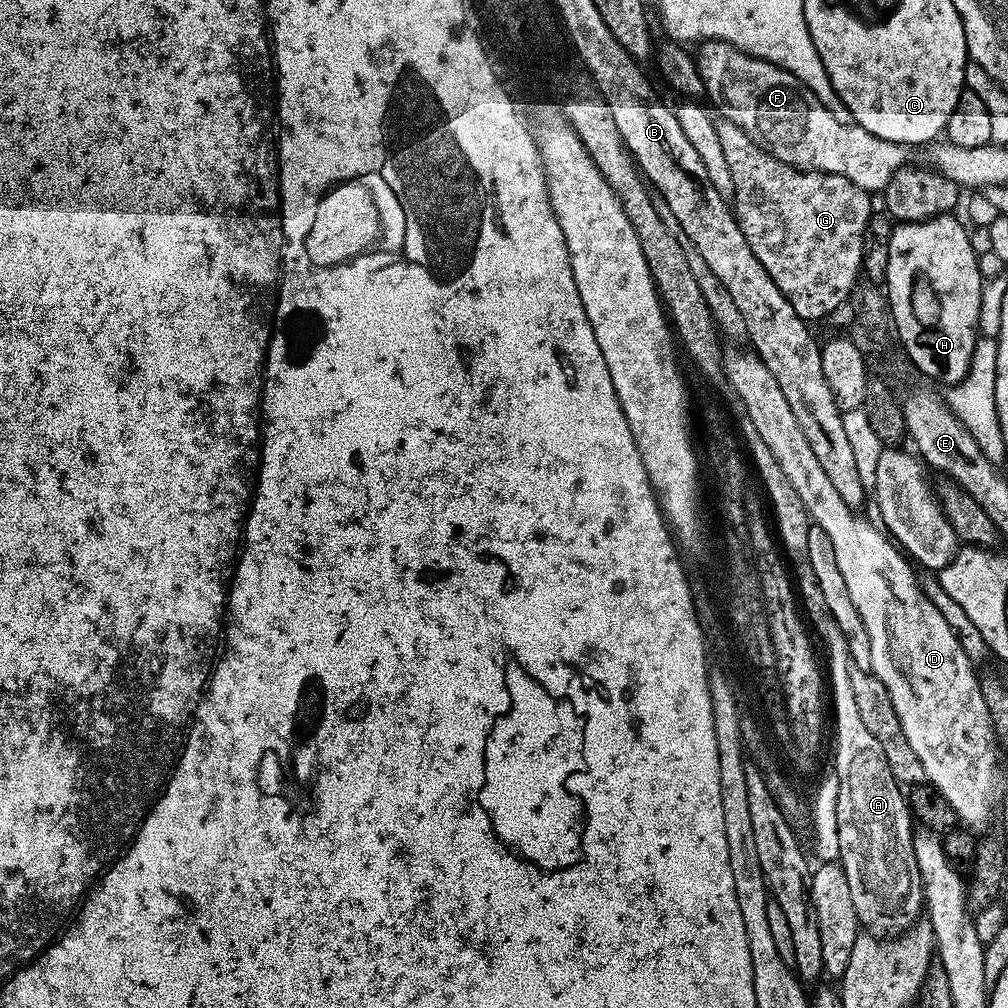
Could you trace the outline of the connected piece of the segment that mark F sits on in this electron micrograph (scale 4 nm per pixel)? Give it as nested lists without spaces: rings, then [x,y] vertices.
[[[706,40],[694,52],[697,70],[705,83],[705,97],[712,99],[711,107],[723,119],[734,122],[762,150],[769,152],[778,162],[786,162],[786,166],[794,166],[803,172],[825,172],[838,174],[842,178],[850,178],[854,186],[866,190],[870,194],[883,193],[884,187],[894,178],[898,169],[909,163],[909,145],[886,142],[866,130],[862,130],[854,122],[845,122],[834,118],[820,99],[805,86],[794,74],[784,68],[760,60],[741,48],[735,48],[724,40]]]

